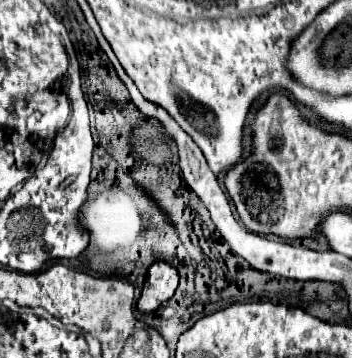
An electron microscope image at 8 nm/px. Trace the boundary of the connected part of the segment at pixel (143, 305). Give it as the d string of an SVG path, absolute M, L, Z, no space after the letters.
M155 262L147 272L147 282L137 302L137 310L143 314L153 314L163 302L167 302L175 294L177 284L177 270L165 262Z

